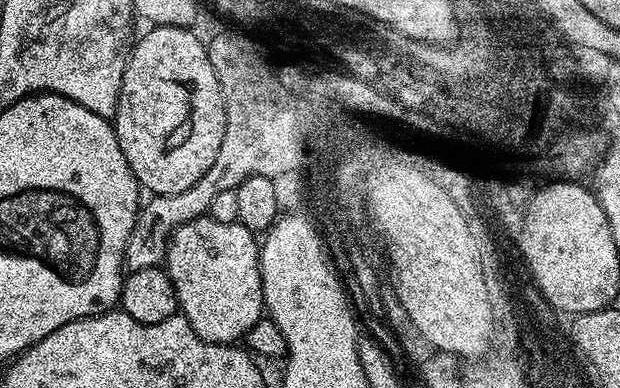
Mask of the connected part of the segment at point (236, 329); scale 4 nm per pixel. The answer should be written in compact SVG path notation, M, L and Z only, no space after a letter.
M215 216L195 218L172 234L166 269L176 284L178 306L196 335L208 342L235 343L265 317L260 246L253 227Z

